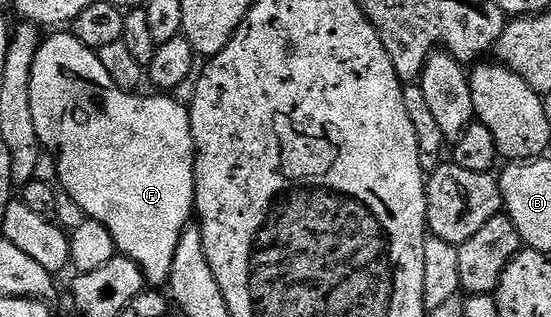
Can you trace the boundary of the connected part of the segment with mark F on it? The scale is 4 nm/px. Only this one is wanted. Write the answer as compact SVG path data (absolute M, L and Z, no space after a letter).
M52 33L49 35L52 36L49 39L47 36L41 42L38 53L34 57L32 76L28 86L30 89L30 113L34 113L34 129L38 129L41 148L45 152L51 153L55 158L56 174L63 194L69 195L74 201L78 201L78 205L87 218L106 225L106 229L110 229L110 237L114 237L117 252L127 259L133 259L142 269L145 280L153 288L163 288L170 277L170 265L174 265L174 249L178 249L178 241L184 230L193 222L196 210L196 139L192 135L192 116L189 108L168 93L127 95L116 84L115 77L108 72L107 65L100 60L101 56L91 47L82 45L82 41L78 41L70 33Z

